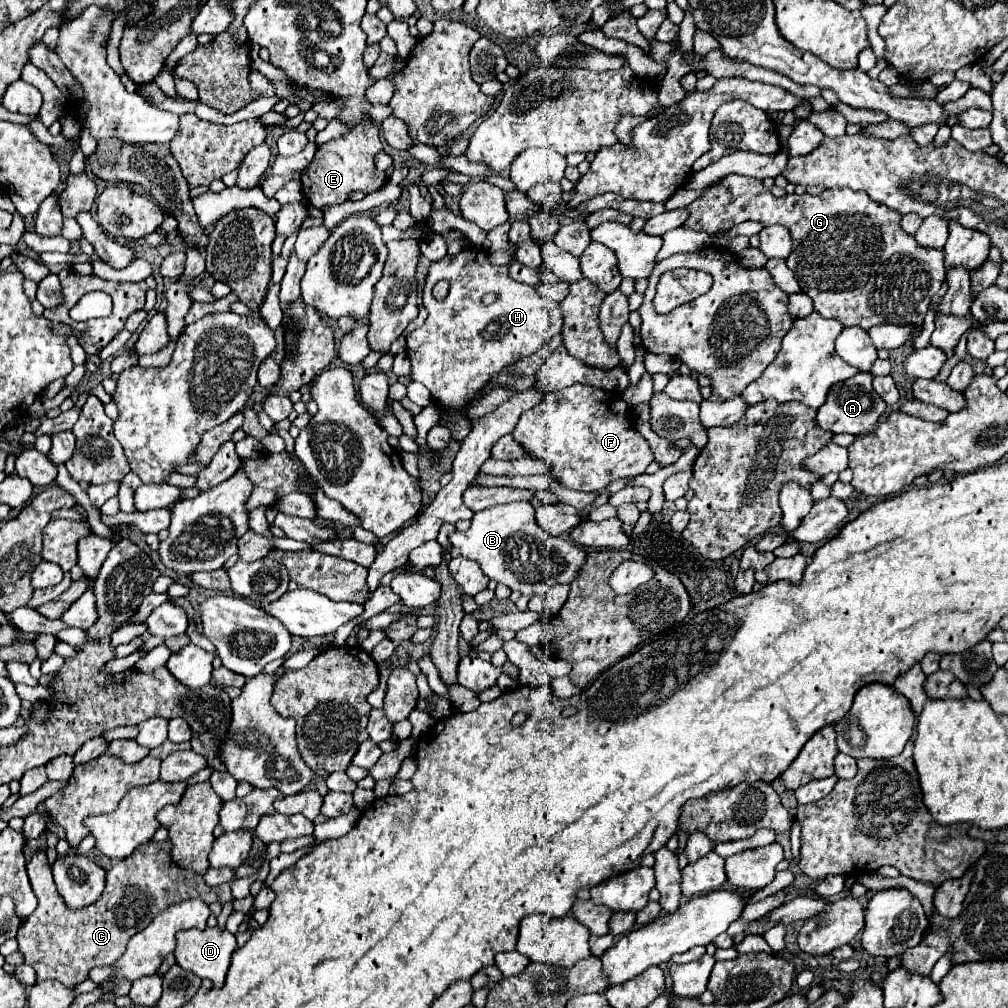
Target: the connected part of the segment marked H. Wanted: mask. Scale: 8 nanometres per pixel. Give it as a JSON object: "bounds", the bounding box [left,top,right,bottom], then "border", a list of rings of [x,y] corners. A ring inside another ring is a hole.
{"bounds":[407,245,563,405],"border":[[[477,245],[465,247],[453,257],[445,255],[443,259],[433,261],[429,265],[425,287],[423,287],[423,305],[427,307],[429,317],[417,331],[411,331],[407,335],[407,341],[409,341],[407,355],[411,361],[411,377],[413,381],[423,383],[431,391],[433,399],[443,405],[449,405],[449,403],[463,405],[463,401],[475,397],[475,393],[479,393],[495,373],[499,373],[509,363],[535,353],[553,335],[559,335],[563,327],[563,315],[557,303],[543,299],[535,287],[515,281],[509,275],[507,265],[493,265],[485,249]],[[441,279],[447,279],[451,283],[451,289],[443,301],[437,301],[431,295],[431,289]],[[491,291],[495,291],[499,297],[495,303],[485,305],[481,297]]]}

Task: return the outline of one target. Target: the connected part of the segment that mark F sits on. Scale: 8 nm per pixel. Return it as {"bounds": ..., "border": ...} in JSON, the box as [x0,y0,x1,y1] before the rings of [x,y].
{"bounds":[513,385,653,491],"border":[[[571,385],[543,399],[525,411],[515,425],[513,437],[535,457],[553,465],[553,477],[575,491],[599,491],[609,483],[645,473],[653,461],[653,451],[631,425],[631,413],[619,393]]]}

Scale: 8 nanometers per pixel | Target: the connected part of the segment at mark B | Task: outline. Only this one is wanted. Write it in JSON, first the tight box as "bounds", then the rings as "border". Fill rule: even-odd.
{"bounds":[449,501,587,595],"border":[[[527,501],[493,505],[489,509],[477,511],[469,529],[453,531],[449,541],[461,557],[479,563],[481,571],[489,579],[507,585],[511,591],[521,591],[523,595],[543,595],[545,589],[555,583],[571,583],[587,557],[581,547],[545,533],[545,529],[537,525],[535,507]]]}

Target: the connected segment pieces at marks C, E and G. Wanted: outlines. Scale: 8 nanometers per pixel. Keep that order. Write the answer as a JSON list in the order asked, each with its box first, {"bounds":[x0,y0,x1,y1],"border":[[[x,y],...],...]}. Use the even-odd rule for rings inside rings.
[{"bounds":[17,841,225,987],"border":[[[169,841],[143,843],[137,847],[137,853],[131,853],[125,861],[117,861],[107,871],[103,895],[85,909],[73,911],[63,903],[57,887],[53,885],[51,865],[43,849],[39,849],[27,863],[27,875],[39,905],[27,919],[23,919],[17,931],[19,951],[23,953],[25,963],[35,969],[35,983],[57,979],[63,981],[65,987],[77,987],[89,977],[89,971],[95,965],[99,967],[117,961],[125,951],[127,941],[145,929],[145,925],[149,925],[159,911],[175,905],[177,901],[191,899],[191,885],[193,897],[203,899],[205,903],[223,901],[225,897],[219,887],[209,887],[197,873],[173,865],[169,857]],[[139,903],[143,903],[143,909],[137,911],[135,907]]]},{"bounds":[301,121,385,207],"border":[[[363,121],[355,125],[349,133],[317,147],[317,153],[309,167],[303,169],[301,173],[301,183],[303,183],[303,195],[307,197],[311,207],[325,207],[325,205],[337,205],[347,201],[347,197],[353,191],[363,191],[363,193],[373,193],[381,189],[385,183],[385,173],[377,171],[373,157],[375,153],[381,151],[381,139],[379,139],[379,129],[371,121]]]},{"bounds":[683,175,947,331],"border":[[[727,175],[727,177],[721,179],[721,185],[711,187],[709,191],[705,191],[703,197],[699,197],[697,201],[693,201],[693,203],[689,205],[689,219],[685,221],[683,227],[685,227],[685,229],[695,229],[695,231],[705,231],[705,233],[709,233],[709,235],[715,235],[717,231],[721,231],[721,229],[731,229],[733,225],[739,225],[739,223],[743,223],[743,221],[759,221],[759,223],[763,223],[763,225],[775,225],[775,223],[779,223],[779,225],[785,225],[785,227],[791,231],[793,251],[791,251],[791,257],[787,257],[787,267],[795,273],[795,277],[797,277],[797,281],[799,281],[803,293],[807,293],[807,295],[813,299],[815,311],[817,311],[821,317],[837,319],[841,325],[859,325],[861,329],[869,331],[871,327],[881,325],[881,323],[885,323],[885,321],[889,321],[889,323],[909,323],[909,321],[921,323],[923,317],[925,317],[925,313],[927,313],[927,305],[929,305],[933,293],[939,291],[939,287],[941,287],[941,283],[943,283],[943,279],[945,279],[945,271],[947,271],[947,269],[945,269],[945,265],[943,265],[943,257],[945,257],[943,249],[925,249],[925,247],[921,247],[911,235],[907,235],[907,233],[901,229],[901,225],[899,225],[899,223],[901,223],[901,215],[899,215],[897,211],[891,211],[887,205],[881,205],[881,203],[871,201],[865,193],[849,191],[849,187],[825,189],[821,195],[809,195],[809,193],[797,195],[797,193],[793,193],[793,195],[789,195],[789,197],[777,199],[777,197],[771,195],[771,191],[763,189],[763,185],[761,185],[759,179],[743,177],[743,175]]]}]

